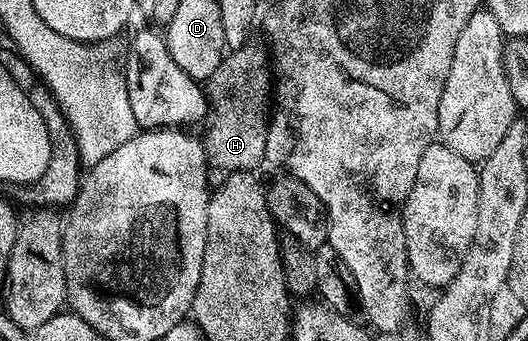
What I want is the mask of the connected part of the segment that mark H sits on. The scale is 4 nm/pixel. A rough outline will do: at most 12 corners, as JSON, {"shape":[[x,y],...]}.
{"shape":[[263,43],[233,48],[206,82],[205,161],[265,163],[274,73]]}

